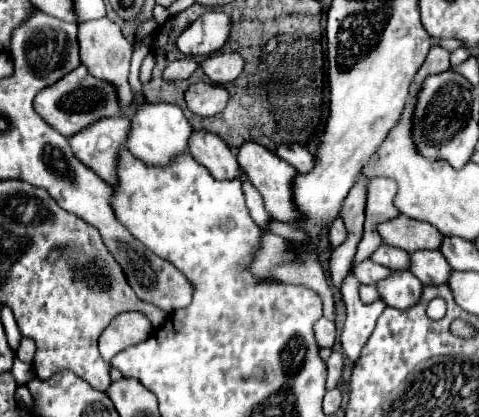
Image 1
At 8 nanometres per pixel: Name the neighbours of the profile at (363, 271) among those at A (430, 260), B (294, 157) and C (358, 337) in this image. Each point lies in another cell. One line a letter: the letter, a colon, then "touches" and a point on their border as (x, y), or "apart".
A: apart
B: apart
C: touches (356, 277)

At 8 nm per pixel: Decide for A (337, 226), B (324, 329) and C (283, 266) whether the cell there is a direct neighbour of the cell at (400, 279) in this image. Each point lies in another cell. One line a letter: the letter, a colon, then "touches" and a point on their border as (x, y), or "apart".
A: apart
B: apart
C: apart

